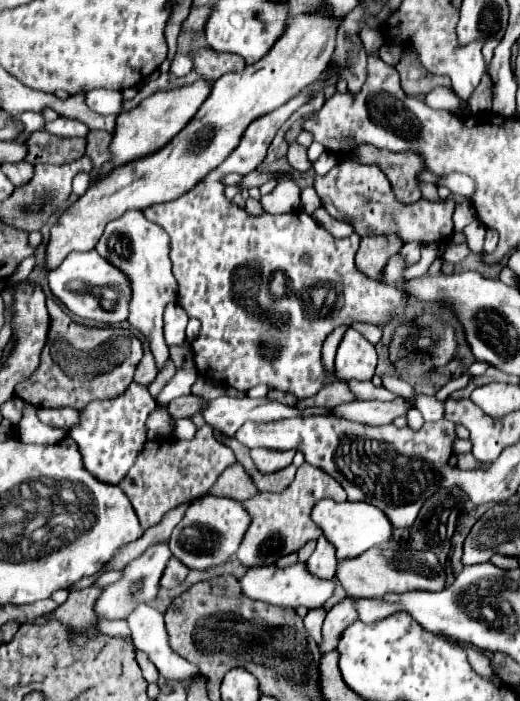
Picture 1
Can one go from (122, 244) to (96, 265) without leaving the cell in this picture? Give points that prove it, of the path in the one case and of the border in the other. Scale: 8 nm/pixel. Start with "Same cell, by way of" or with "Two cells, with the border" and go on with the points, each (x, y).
Two cells, with the border (96, 249), (101, 256), (108, 258), (109, 262), (112, 262), (117, 268), (124, 271), (132, 282), (133, 295), (128, 317), (130, 326)

